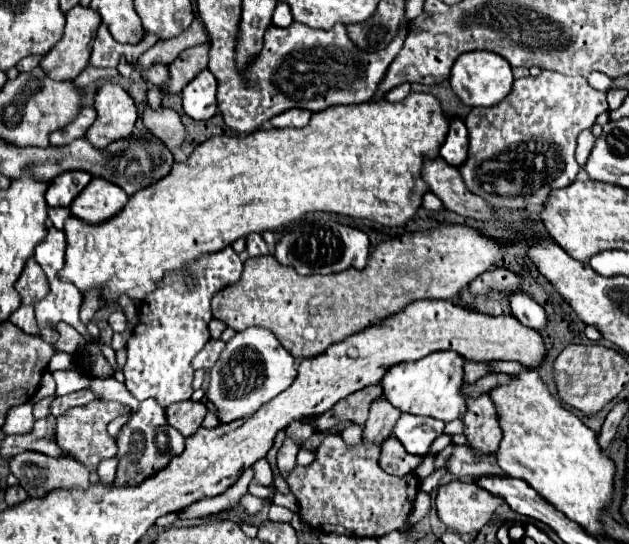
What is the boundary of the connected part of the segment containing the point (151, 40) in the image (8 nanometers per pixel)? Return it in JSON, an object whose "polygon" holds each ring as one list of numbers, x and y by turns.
{"polygon":[[102,24,98,28,98,36,94,40,94,50,92,50,90,64,96,66,96,68,102,68,102,66,116,68,120,64,120,60,126,60,128,64,134,64,142,56,142,52,152,48,156,42,158,42,158,38,154,34,146,34,138,44,120,44,112,38,108,28]]}

